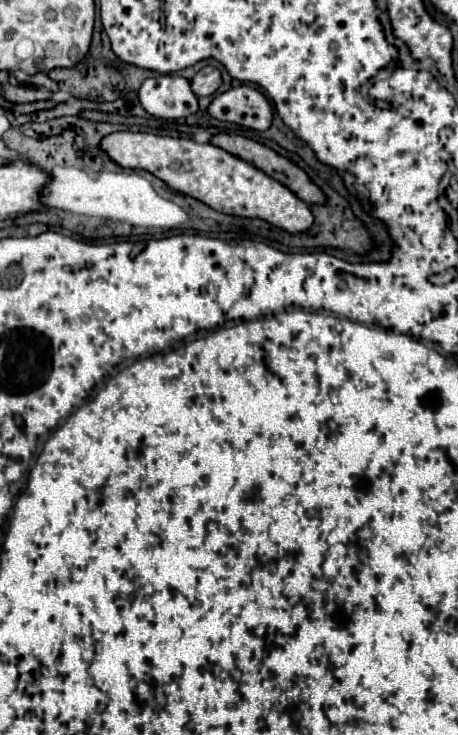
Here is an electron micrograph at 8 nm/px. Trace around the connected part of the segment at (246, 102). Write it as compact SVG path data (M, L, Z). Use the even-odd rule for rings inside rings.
M245 84L213 98L209 114L217 120L233 122L253 130L267 130L273 120L273 108L269 100L257 88Z

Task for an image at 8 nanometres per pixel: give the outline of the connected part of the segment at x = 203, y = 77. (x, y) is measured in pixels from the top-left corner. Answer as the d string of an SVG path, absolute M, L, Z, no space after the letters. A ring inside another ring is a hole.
M215 66L201 68L191 80L191 88L197 96L211 96L221 86L221 72Z

